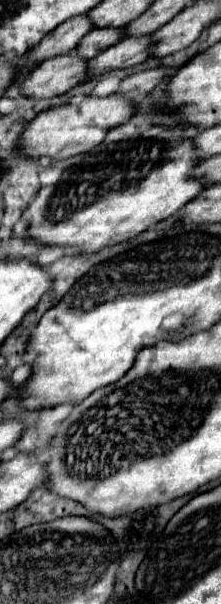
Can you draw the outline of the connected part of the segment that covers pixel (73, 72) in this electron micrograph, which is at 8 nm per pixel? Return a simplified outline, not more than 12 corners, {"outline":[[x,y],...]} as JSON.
{"outline":[[75,53],[39,63],[23,81],[21,95],[63,95],[87,75]]}

